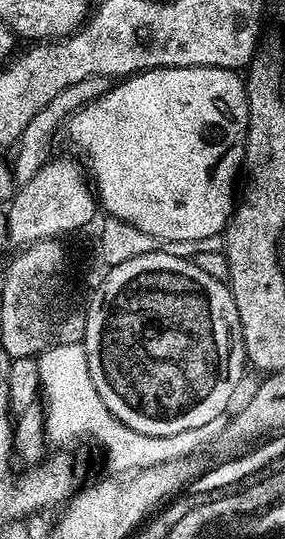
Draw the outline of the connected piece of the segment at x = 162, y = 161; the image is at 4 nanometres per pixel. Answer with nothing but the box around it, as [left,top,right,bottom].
[65,67,247,241]

